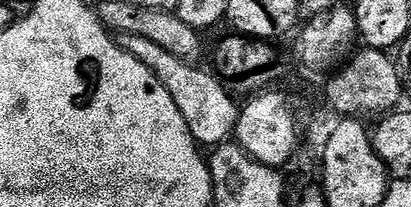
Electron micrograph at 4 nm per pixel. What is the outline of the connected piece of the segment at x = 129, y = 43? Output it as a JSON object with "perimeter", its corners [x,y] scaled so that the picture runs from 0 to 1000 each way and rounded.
{"perimeter":[[[292,174],[287,208],[336,300],[345,300],[404,415],[404,454],[423,473],[423,512],[443,531],[443,570],[453,570],[453,609],[462,609],[462,647],[489,705],[533,705],[557,671],[574,633],[574,594],[584,565],[586,507],[564,488],[564,464],[543,425],[547,411],[513,343],[494,348],[474,329],[474,304],[423,280],[423,261],[404,261],[389,222],[365,203],[360,184],[333,174]]]}

